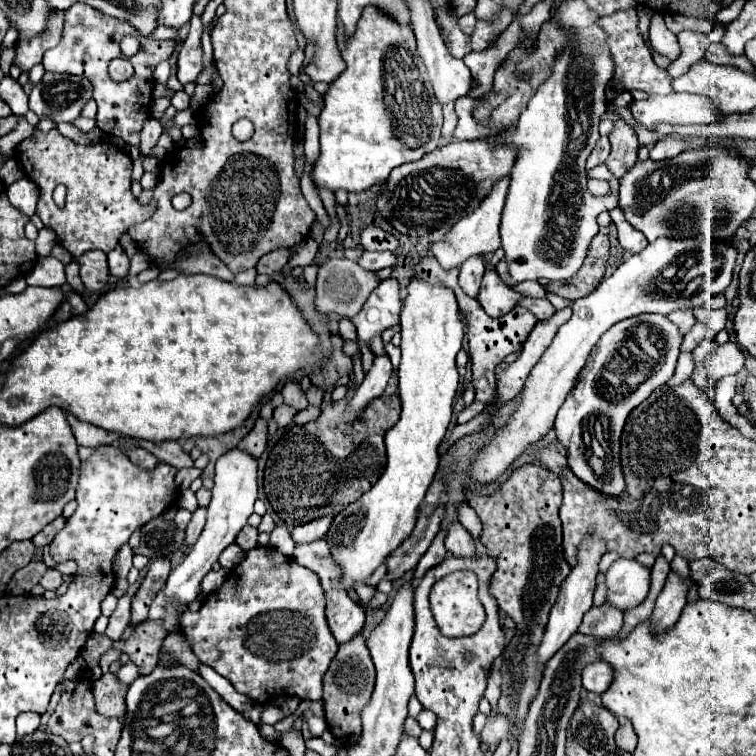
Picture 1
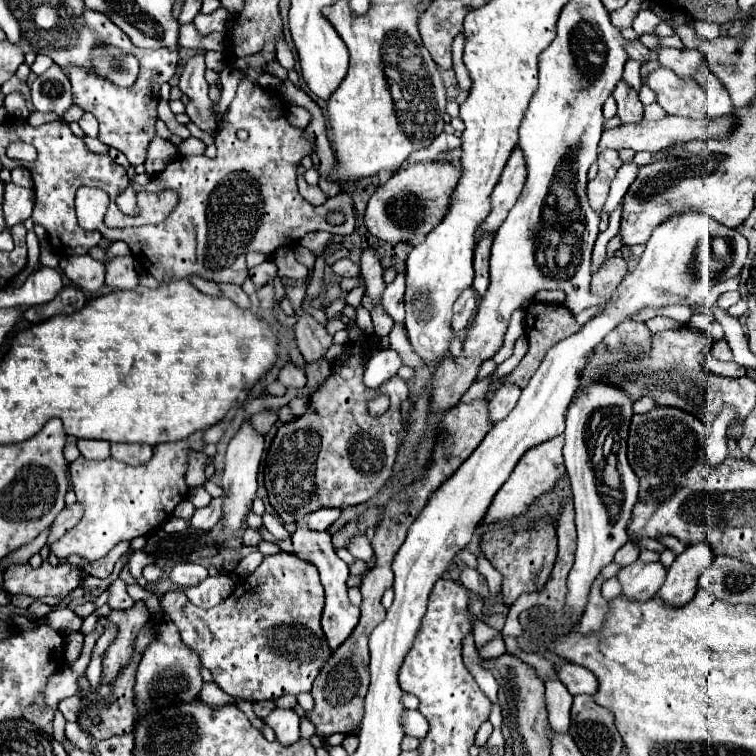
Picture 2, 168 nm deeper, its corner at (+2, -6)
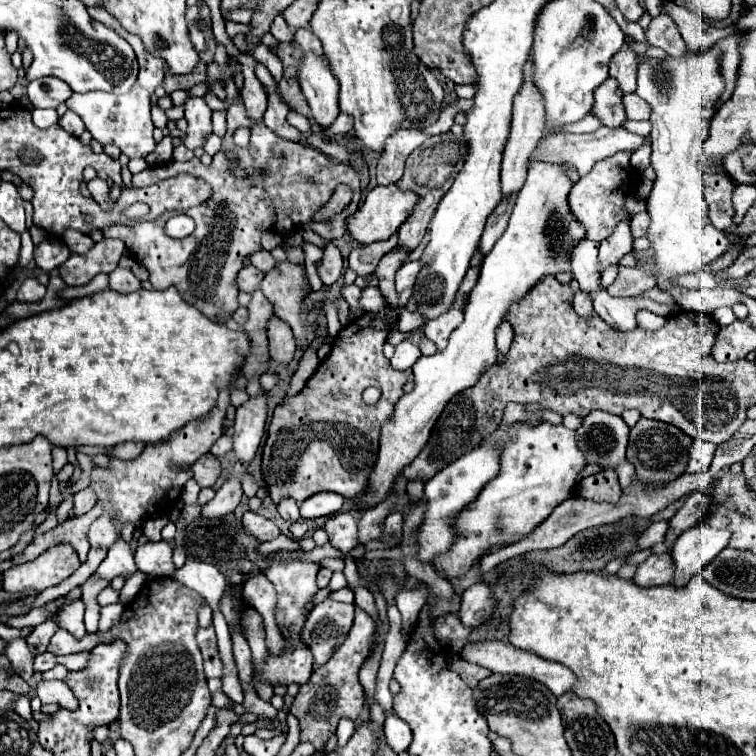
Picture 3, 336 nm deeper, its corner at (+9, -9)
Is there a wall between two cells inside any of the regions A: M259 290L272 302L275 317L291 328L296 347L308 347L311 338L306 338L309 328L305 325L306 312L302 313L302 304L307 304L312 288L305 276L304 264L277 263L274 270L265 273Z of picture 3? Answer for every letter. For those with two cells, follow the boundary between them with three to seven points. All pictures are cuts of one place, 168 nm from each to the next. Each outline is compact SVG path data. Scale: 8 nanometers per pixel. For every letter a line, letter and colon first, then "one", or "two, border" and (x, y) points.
A: one

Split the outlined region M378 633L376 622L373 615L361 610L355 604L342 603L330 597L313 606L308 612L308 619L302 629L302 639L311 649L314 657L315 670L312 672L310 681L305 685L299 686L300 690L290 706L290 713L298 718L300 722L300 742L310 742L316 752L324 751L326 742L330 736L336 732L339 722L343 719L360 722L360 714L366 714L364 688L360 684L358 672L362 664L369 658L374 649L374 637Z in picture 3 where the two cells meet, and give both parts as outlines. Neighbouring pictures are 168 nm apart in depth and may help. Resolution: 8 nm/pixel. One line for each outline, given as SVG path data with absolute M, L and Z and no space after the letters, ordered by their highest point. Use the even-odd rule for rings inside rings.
M330 597L313 606L302 629L302 639L311 649L315 667L328 662L344 642L355 617L355 604Z
M355 606L355 617L344 642L335 650L328 662L315 667L310 681L299 686L300 690L290 706L290 713L300 722L300 742L310 742L316 752L324 751L326 742L336 732L343 719L360 722L360 714L366 714L364 688L358 672L374 649L374 637L378 633L373 615Z

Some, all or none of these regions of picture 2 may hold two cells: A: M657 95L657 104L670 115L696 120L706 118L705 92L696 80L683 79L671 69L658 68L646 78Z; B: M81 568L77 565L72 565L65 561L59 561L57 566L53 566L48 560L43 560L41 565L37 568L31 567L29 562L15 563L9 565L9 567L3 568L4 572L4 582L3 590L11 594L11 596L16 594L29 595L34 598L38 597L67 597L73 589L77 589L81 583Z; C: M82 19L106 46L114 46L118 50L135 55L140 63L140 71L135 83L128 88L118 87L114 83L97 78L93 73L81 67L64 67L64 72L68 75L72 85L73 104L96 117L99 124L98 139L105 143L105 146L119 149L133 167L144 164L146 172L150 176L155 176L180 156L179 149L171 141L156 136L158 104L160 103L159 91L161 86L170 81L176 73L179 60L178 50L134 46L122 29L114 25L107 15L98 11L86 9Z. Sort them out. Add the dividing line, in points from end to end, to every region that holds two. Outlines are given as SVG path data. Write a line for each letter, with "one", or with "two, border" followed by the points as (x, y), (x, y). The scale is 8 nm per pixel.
A: one
B: one
C: two, border (155, 135), (149, 142), (144, 163)

